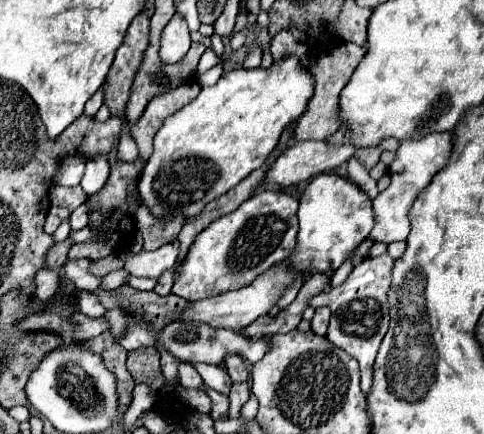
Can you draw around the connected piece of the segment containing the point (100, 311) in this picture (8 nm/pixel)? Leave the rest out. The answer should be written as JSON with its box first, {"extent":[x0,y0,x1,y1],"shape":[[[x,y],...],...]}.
{"extent":[77,291,106,318],"shape":[[[78,291],[77,298],[79,302],[79,311],[92,318],[102,317],[106,309],[100,303],[97,296],[87,291]]]}

